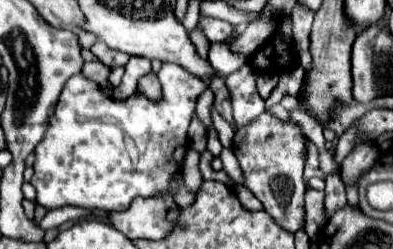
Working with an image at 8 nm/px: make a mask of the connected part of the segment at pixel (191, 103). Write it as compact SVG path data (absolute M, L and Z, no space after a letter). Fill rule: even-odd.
M162 63L162 69L158 71L158 79L164 91L164 99L158 105L148 101L144 95L132 95L126 101L116 103L106 95L102 95L98 85L94 81L88 81L82 73L76 73L66 81L56 111L50 119L48 131L34 149L36 163L34 163L34 177L30 183L36 189L38 205L42 205L46 211L64 205L76 205L84 209L102 209L108 213L120 213L130 207L134 197L138 195L152 197L158 195L160 191L170 193L178 203L178 207L194 203L196 195L182 185L180 171L182 171L184 153L188 149L186 131L196 111L196 101L208 89L208 85L174 63ZM174 177L178 177L178 191L170 189L170 181Z

